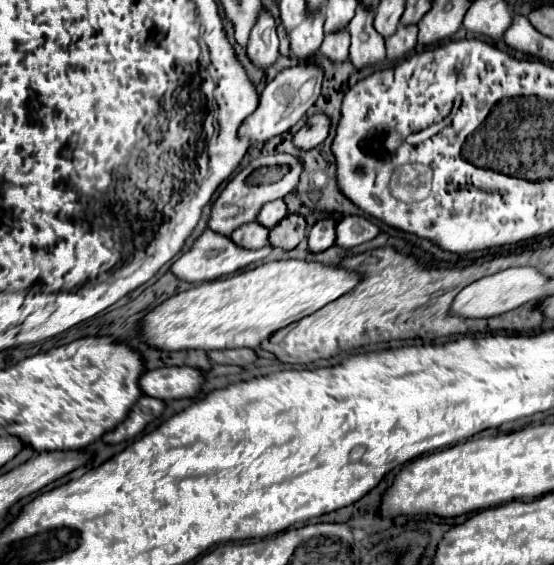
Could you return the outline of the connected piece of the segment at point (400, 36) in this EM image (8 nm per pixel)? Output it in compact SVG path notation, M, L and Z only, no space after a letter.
M414 24L400 26L392 36L386 38L386 54L388 60L398 60L406 52L410 52L416 46L416 32L418 28Z

